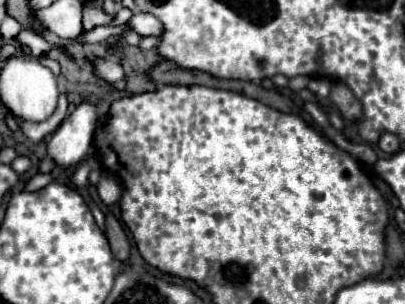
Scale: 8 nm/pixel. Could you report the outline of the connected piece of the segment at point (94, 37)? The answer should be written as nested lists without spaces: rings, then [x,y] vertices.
[[[127,23],[125,25],[117,25],[117,27],[113,27],[113,25],[97,25],[91,31],[83,31],[79,37],[75,37],[75,41],[79,45],[85,45],[85,43],[101,43],[101,41],[109,39],[111,35],[121,35],[125,31],[133,31],[133,29]]]

